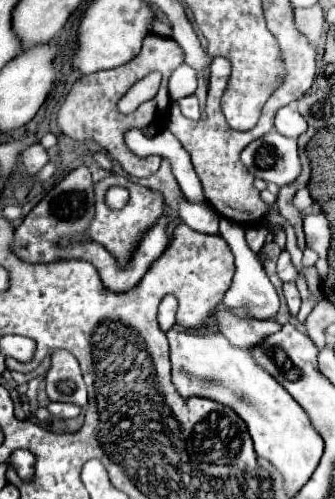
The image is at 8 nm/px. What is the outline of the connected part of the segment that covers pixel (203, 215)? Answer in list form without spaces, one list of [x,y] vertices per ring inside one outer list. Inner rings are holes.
[[[179,197],[179,217],[191,229],[207,235],[219,233],[219,213],[207,203],[193,203],[187,197]]]

